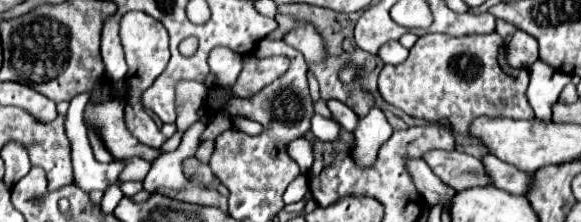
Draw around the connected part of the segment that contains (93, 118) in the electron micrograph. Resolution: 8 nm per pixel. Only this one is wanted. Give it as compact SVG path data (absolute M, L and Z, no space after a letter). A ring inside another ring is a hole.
M109 100L105 104L87 104L85 124L87 124L87 128L99 130L107 150L115 158L139 156L153 164L161 156L161 150L141 144L127 130L125 120L123 120L123 104L119 100Z

